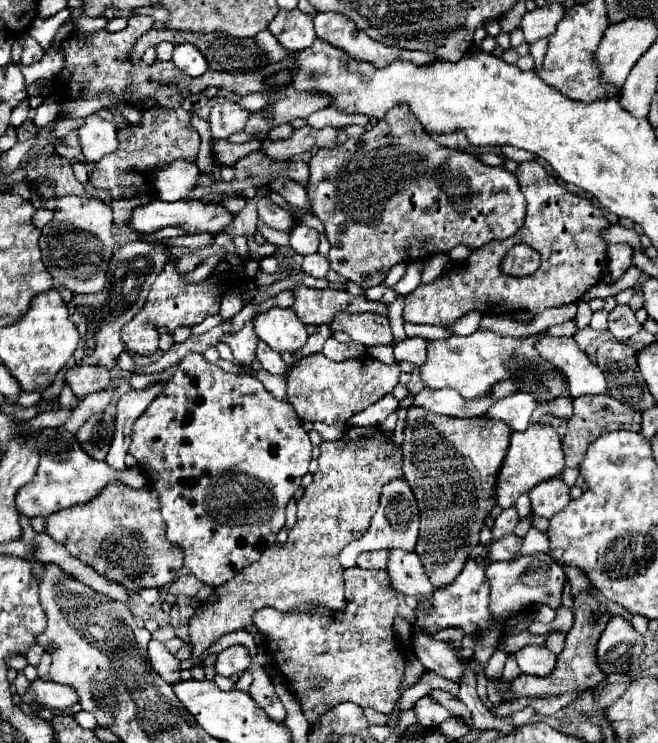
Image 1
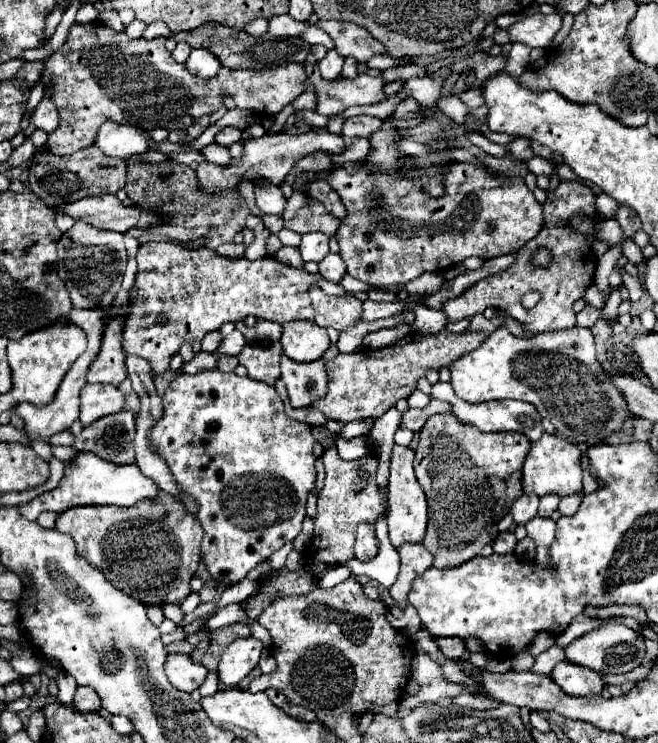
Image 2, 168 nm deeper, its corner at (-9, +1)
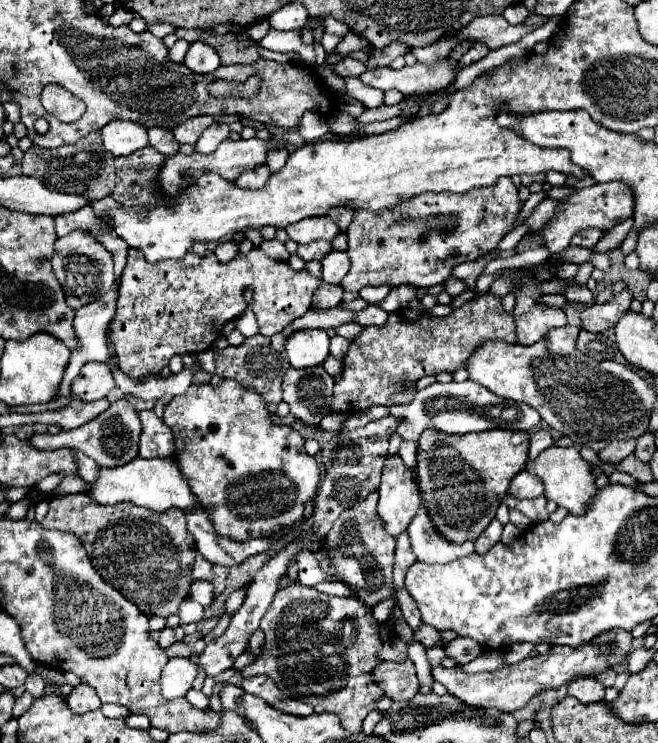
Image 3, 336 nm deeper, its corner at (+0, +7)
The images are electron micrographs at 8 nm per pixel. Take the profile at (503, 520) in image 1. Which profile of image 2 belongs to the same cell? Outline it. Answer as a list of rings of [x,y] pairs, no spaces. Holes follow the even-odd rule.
[[[523,492],[511,506],[515,524],[527,524],[537,514],[537,506],[539,506],[539,496],[533,492]]]

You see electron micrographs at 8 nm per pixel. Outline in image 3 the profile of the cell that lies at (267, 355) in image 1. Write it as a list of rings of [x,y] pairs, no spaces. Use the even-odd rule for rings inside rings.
[[[314,366],[314,368],[288,368],[282,376],[282,392],[284,392],[284,402],[290,406],[290,412],[302,420],[308,426],[318,426],[322,416],[330,414],[330,404],[332,404],[332,386],[334,386],[334,378],[322,368],[322,366]]]

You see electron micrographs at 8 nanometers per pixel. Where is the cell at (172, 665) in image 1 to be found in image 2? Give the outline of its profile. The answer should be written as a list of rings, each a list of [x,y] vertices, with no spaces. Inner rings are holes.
[[[169,654],[165,662],[165,672],[169,682],[177,690],[193,692],[203,684],[209,670],[203,664],[193,662],[187,654]]]

